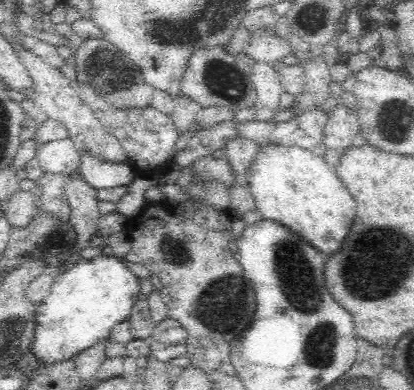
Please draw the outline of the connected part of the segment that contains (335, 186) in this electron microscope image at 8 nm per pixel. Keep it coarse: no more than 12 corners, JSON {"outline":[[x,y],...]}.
{"outline":[[298,146],[261,148],[248,177],[265,219],[327,258],[357,204]]}

